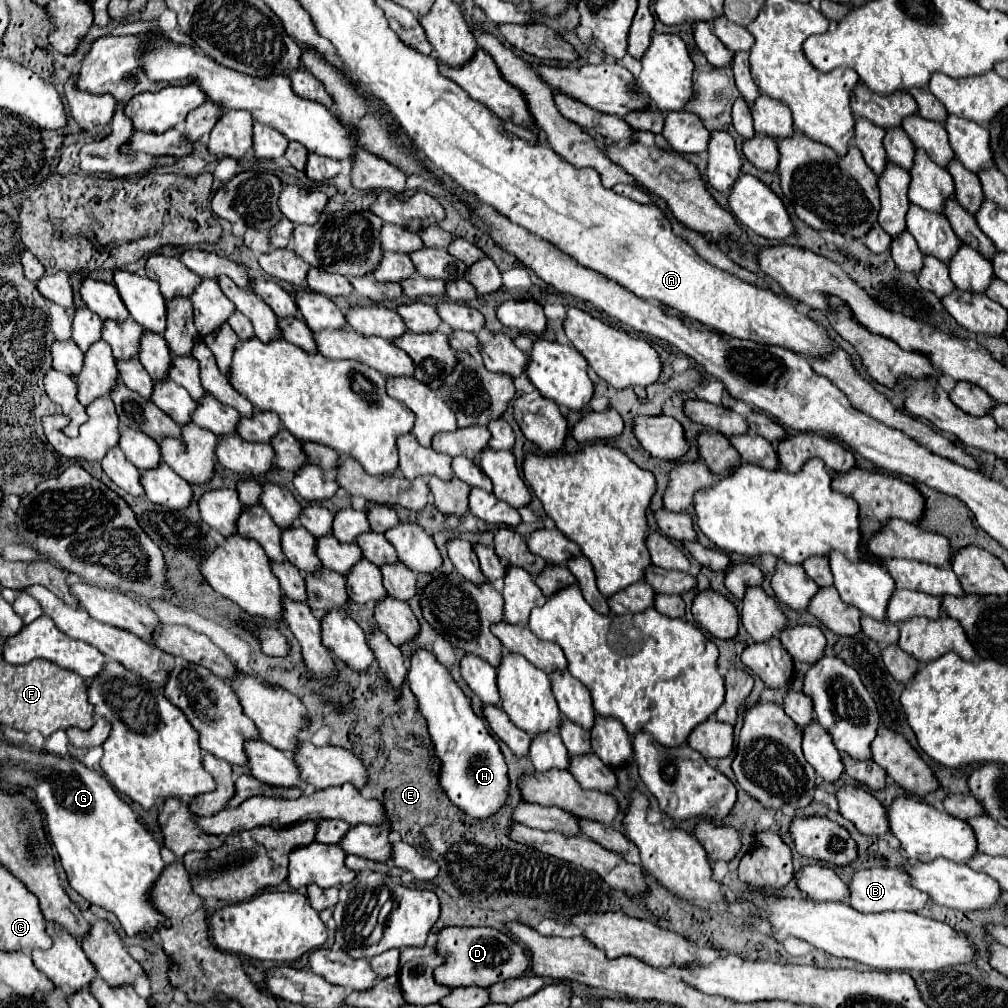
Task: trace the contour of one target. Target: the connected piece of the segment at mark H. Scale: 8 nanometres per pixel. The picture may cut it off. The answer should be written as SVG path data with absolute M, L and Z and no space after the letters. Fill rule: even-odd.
M417 648L411 656L409 686L427 720L435 754L441 760L441 788L449 800L473 818L495 814L509 798L507 764L499 744L487 732L485 722L473 714L469 698L455 684L451 672L437 660L437 656L425 648Z

